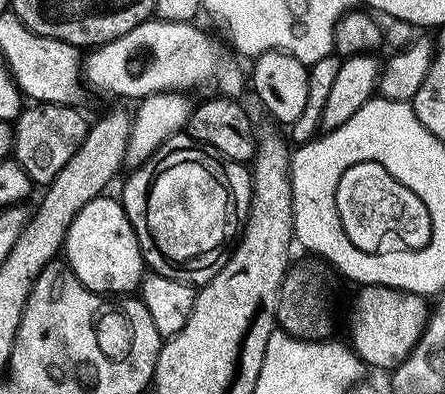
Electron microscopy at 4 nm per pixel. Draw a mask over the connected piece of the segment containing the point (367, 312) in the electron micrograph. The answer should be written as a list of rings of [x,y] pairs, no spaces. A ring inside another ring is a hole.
[[[368,284],[357,289],[354,309],[350,312],[349,347],[360,357],[363,365],[393,370],[403,364],[422,337],[428,319],[427,297],[389,288],[383,284]],[[427,304],[427,308],[426,308]]]

